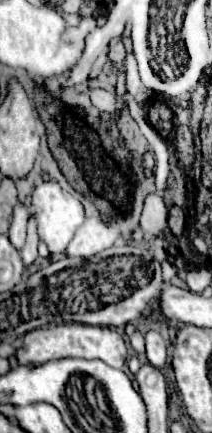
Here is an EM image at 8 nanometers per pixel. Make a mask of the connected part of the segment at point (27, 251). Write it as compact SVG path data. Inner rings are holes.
M29 220L29 226L27 226L27 244L25 248L21 250L21 256L23 256L23 262L25 262L25 268L29 268L35 260L37 260L37 234L35 234L35 222Z

